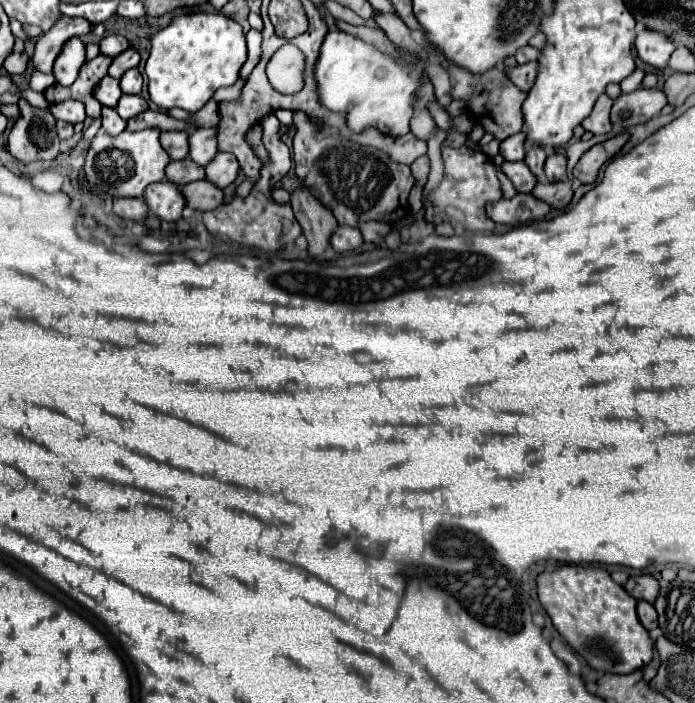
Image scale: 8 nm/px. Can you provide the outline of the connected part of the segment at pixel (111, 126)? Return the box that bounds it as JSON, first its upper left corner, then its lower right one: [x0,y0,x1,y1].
[102,107,126,137]

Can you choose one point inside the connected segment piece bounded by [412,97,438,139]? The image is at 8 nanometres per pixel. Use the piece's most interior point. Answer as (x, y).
(423, 126)

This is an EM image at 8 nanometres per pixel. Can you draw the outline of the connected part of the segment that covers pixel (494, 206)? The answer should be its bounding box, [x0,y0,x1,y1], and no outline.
[486,195,550,225]

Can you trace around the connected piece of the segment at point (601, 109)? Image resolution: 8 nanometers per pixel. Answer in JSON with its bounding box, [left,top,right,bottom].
[584,95,612,135]

